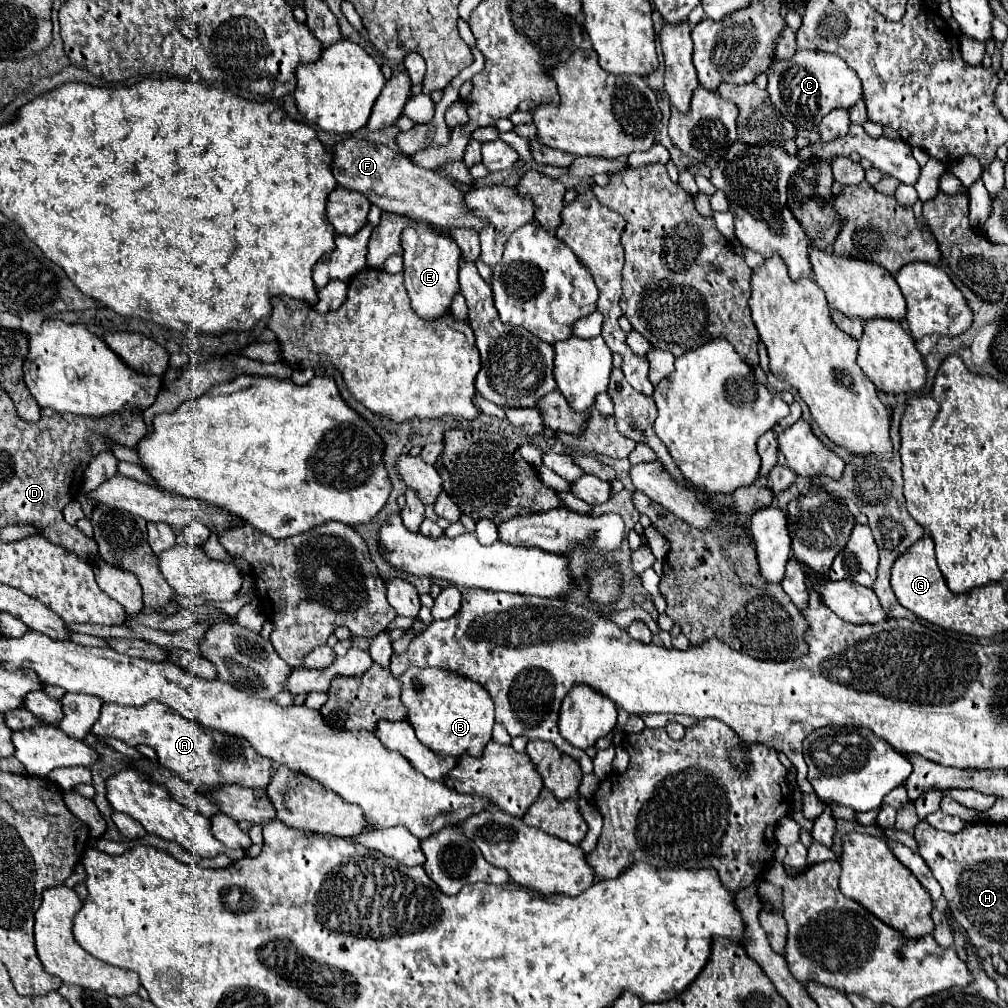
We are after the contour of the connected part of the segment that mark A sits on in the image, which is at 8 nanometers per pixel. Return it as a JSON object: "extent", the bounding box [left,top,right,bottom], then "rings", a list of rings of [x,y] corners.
{"extent":[93,700,271,793],"rings":[[[155,700],[148,702],[144,707],[129,707],[115,703],[103,703],[101,717],[93,725],[93,733],[101,737],[115,737],[125,741],[127,745],[149,745],[157,753],[157,761],[169,769],[171,773],[179,775],[185,783],[193,785],[199,793],[205,793],[209,789],[217,789],[221,785],[237,783],[241,787],[255,787],[265,789],[271,779],[271,761],[263,759],[247,739],[241,737],[241,755],[231,755],[229,741],[227,741],[227,753],[213,753],[215,751],[215,737],[211,729],[201,727],[199,723],[187,721],[183,715],[175,713],[171,707],[165,709],[165,705]]]}

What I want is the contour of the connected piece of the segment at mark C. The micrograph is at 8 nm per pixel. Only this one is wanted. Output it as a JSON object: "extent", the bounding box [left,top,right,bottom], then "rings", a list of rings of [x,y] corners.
{"extent":[767,49,863,129],"rings":[[[799,49],[793,57],[775,61],[771,65],[767,81],[771,103],[783,113],[787,121],[791,121],[795,127],[805,129],[813,129],[821,121],[821,117],[825,117],[833,109],[853,107],[863,93],[857,73],[839,55],[827,51]]]}

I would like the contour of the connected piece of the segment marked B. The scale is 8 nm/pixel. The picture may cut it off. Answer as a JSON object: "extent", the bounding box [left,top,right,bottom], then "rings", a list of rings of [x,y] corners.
{"extent":[401,667,495,757],"rings":[[[437,667],[409,669],[401,681],[401,701],[407,705],[409,723],[423,745],[441,755],[459,757],[467,753],[479,757],[481,749],[491,739],[491,729],[495,723],[493,701],[483,685]]]}

